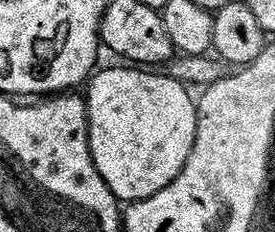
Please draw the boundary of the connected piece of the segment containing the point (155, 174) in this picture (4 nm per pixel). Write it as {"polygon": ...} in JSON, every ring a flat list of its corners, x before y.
{"polygon":[[129,64,117,65,121,66,98,69,88,79,89,94,84,95,85,116,89,121,89,158,107,188,111,188,122,203,128,204,159,192,159,188,179,176,195,140,197,104,185,83,177,82,164,72,134,68]]}

